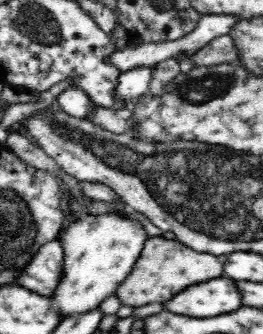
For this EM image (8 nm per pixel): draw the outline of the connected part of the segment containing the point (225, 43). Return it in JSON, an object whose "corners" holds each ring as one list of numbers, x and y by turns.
{"corners":[[230,34,214,38,192,55,192,63,196,66,236,62,236,59,240,59,240,50]]}

